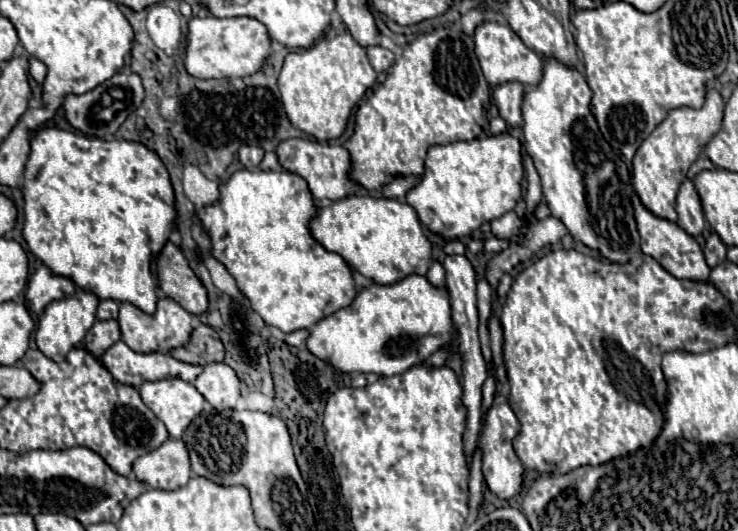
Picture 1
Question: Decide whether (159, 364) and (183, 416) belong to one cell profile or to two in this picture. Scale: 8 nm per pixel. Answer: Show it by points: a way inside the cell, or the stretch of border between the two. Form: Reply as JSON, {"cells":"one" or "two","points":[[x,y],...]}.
{"cells":"two","points":[[139,389],[145,382],[156,382],[157,380],[164,379],[181,379],[182,381],[189,382],[189,384],[194,385]]}

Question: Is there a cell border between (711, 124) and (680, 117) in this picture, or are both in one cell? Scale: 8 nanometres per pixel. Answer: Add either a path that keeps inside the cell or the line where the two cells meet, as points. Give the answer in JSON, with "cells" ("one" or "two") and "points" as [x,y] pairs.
{"cells":"one","points":[[709,129]]}

